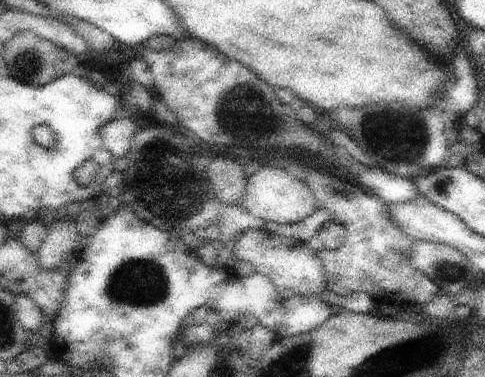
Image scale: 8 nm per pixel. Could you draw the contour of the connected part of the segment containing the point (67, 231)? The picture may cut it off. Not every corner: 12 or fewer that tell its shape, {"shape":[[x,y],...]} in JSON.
{"shape":[[76,222],[47,226],[38,253],[42,271],[62,267],[79,242]]}

